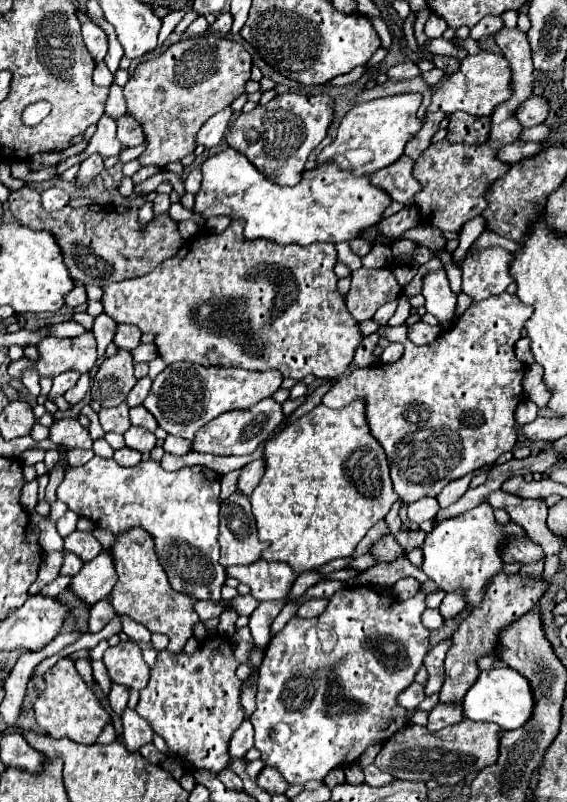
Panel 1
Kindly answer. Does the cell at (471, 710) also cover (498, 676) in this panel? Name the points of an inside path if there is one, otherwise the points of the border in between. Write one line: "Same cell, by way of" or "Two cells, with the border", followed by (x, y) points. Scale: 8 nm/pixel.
Same cell, by way of (487, 691)

